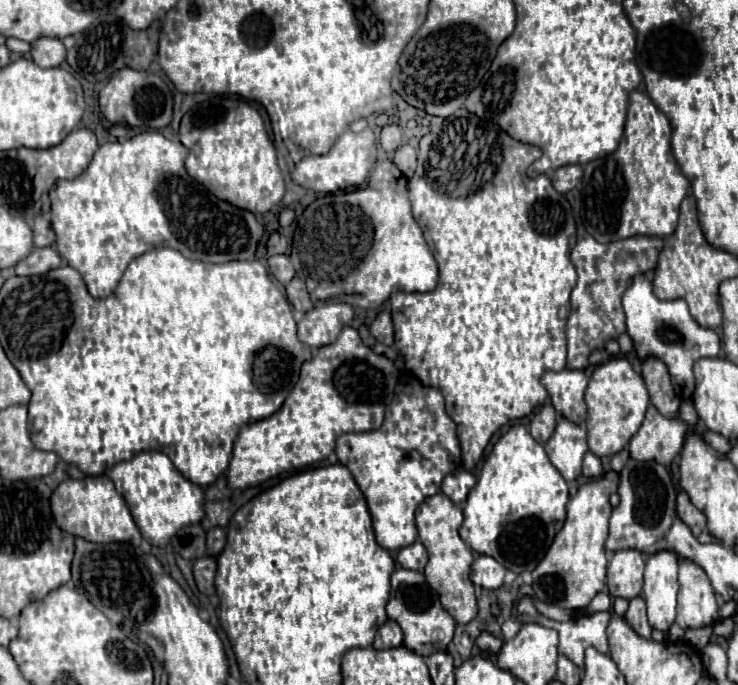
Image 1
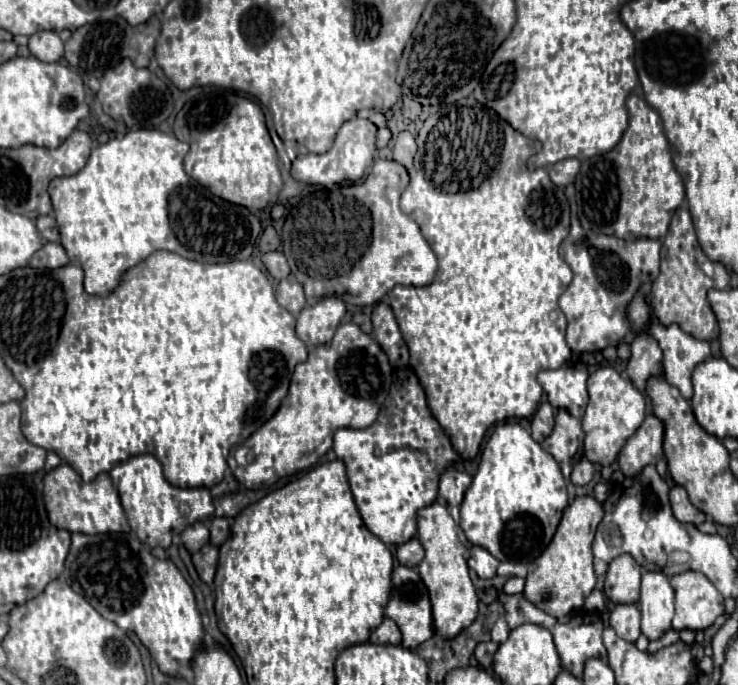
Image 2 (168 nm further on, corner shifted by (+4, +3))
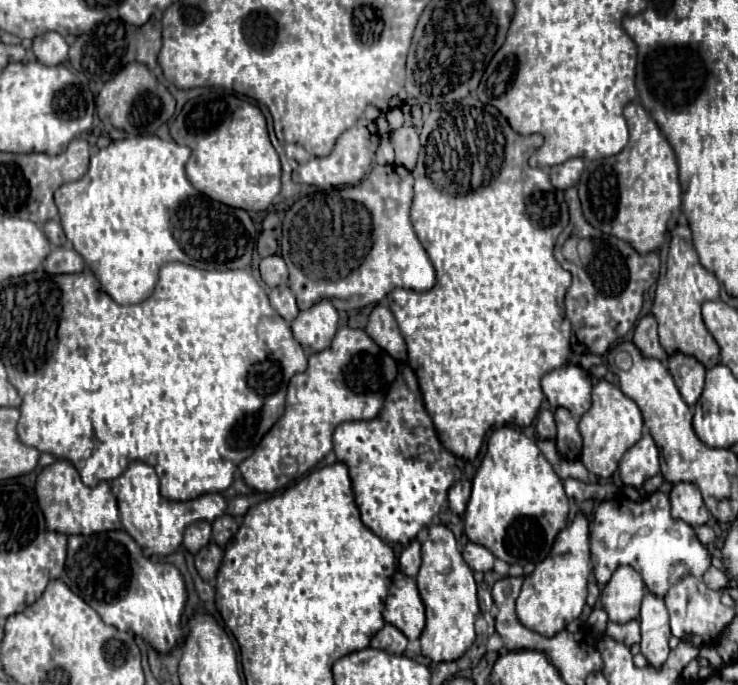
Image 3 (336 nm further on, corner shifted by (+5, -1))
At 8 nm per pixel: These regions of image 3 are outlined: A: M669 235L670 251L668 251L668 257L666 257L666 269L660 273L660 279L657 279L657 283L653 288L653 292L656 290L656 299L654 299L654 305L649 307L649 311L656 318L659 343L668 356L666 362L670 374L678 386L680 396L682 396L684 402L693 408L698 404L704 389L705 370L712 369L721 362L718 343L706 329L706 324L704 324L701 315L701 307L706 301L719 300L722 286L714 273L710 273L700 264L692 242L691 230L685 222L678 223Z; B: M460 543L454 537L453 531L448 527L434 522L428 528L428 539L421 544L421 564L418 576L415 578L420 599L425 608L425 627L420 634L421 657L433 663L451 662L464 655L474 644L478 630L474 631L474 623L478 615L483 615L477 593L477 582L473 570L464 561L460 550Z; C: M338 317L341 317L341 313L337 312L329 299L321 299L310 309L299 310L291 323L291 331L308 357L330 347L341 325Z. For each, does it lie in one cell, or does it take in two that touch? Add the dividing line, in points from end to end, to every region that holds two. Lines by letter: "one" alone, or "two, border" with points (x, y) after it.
A: two, border (668, 357), (675, 352), (681, 352), (693, 357), (705, 369)
B: one
C: one

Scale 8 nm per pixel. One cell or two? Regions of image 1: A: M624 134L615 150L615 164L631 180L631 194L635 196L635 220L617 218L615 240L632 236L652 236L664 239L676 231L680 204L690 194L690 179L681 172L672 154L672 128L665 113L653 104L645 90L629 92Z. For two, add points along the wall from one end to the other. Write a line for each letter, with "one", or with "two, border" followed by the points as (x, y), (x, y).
A: one

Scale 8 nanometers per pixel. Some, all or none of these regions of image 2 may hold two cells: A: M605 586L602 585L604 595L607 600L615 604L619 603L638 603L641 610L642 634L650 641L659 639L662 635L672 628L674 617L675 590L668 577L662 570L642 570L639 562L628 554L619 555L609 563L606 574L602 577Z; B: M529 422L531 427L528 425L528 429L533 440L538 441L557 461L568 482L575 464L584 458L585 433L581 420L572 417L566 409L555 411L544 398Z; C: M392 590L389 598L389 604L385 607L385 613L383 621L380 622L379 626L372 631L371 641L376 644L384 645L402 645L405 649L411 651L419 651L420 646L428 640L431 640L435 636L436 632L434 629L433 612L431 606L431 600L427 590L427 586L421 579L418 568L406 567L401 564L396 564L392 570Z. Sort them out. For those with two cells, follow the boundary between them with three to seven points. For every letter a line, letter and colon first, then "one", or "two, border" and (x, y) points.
A: two, border (643, 571), (640, 576), (638, 602)
B: two, border (555, 411), (553, 414), (553, 427), (540, 444)
C: two, border (384, 616), (388, 616), (400, 631), (400, 644)

